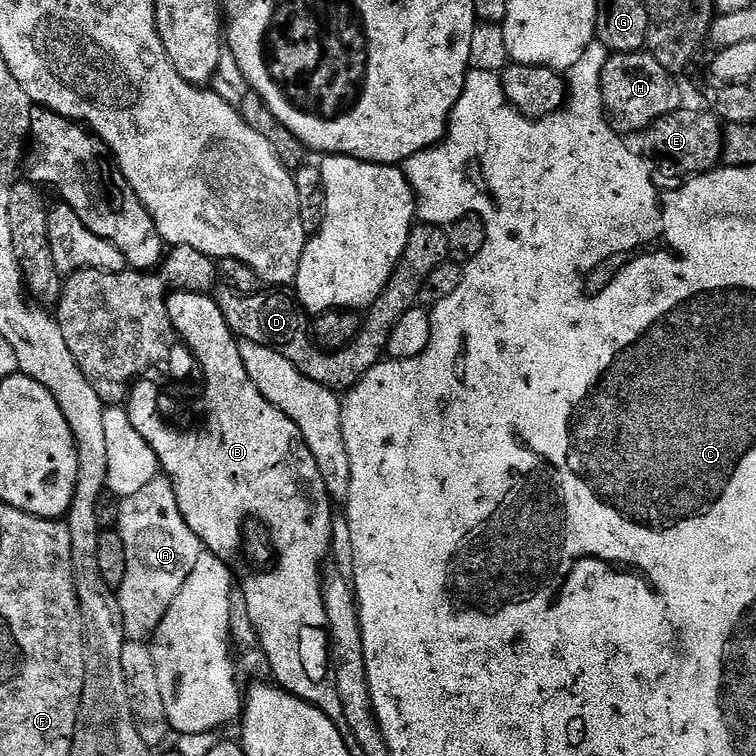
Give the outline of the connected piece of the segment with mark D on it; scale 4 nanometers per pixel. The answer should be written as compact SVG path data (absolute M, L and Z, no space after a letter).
M430 224L430 230L413 227L412 232L414 238L408 238L410 246L406 246L400 263L388 279L388 285L371 308L367 309L359 332L346 348L321 348L310 331L310 320L304 309L289 293L288 297L284 290L264 290L254 296L239 296L220 290L214 296L216 305L218 310L222 310L222 318L226 318L233 336L241 341L249 340L261 344L282 354L286 362L294 365L306 378L332 389L337 394L343 393L354 387L373 366L381 363L382 357L387 353L388 339L394 326L406 313L417 307L426 270L430 270L434 262L443 264L448 260L447 231L438 234L438 230L434 230L434 224Z

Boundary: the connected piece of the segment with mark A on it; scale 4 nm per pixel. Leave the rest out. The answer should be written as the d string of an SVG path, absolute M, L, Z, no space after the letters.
M163 474L146 482L142 490L123 497L119 504L115 527L126 554L126 574L118 589L120 614L125 637L132 642L144 642L156 633L162 618L166 618L166 610L170 610L170 602L178 598L182 582L190 578L190 570L194 570L194 562L202 554L202 545L190 526L186 526L172 484Z

